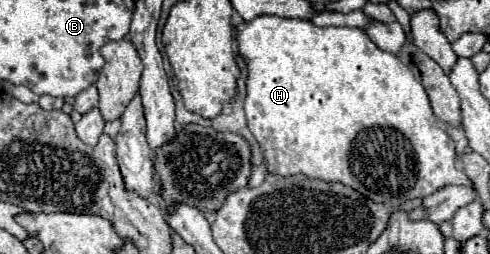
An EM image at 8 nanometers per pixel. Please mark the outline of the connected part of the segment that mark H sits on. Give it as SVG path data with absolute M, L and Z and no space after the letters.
M280 16L240 22L240 24L234 26L234 30L236 30L238 52L246 60L246 68L248 68L248 78L246 78L246 90L248 90L248 94L246 94L246 118L248 118L248 128L250 128L250 132L256 136L256 140L262 146L262 152L266 156L266 164L268 164L268 172L270 174L280 174L280 176L304 174L304 176L326 180L326 182L342 182L342 184L358 190L366 198L386 204L388 208L400 208L408 200L426 198L426 196L430 196L432 192L440 190L446 184L472 184L470 178L464 172L456 170L456 164L454 164L456 162L454 142L438 126L438 122L436 122L436 118L432 114L432 106L430 106L430 100L428 100L428 94L426 94L424 86L414 78L414 74L400 62L400 58L396 54L380 50L366 36L364 30L346 28L346 26L324 26L324 28L320 28L320 26L312 24L310 20L280 18Z

